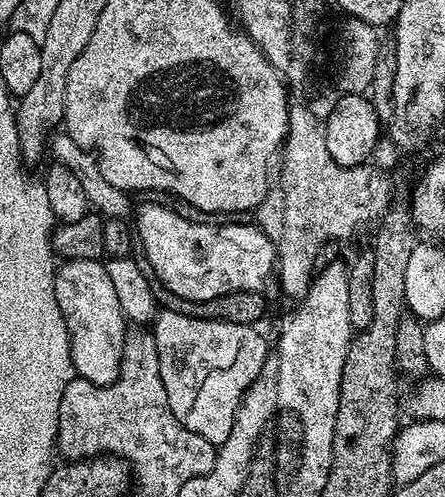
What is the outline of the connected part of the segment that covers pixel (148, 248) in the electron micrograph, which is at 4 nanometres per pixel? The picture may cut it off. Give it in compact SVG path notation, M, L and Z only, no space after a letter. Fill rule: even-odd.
M146 202L138 210L138 215L132 218L136 227L136 238L140 250L146 253L145 265L154 269L153 277L158 277L157 285L171 290L178 298L183 298L186 304L207 302L224 297L225 294L240 294L247 290L265 291L265 286L272 282L276 274L276 255L272 240L257 225L245 226L242 220L226 220L221 224L192 224L192 220L184 220L169 205L161 206L158 202Z

